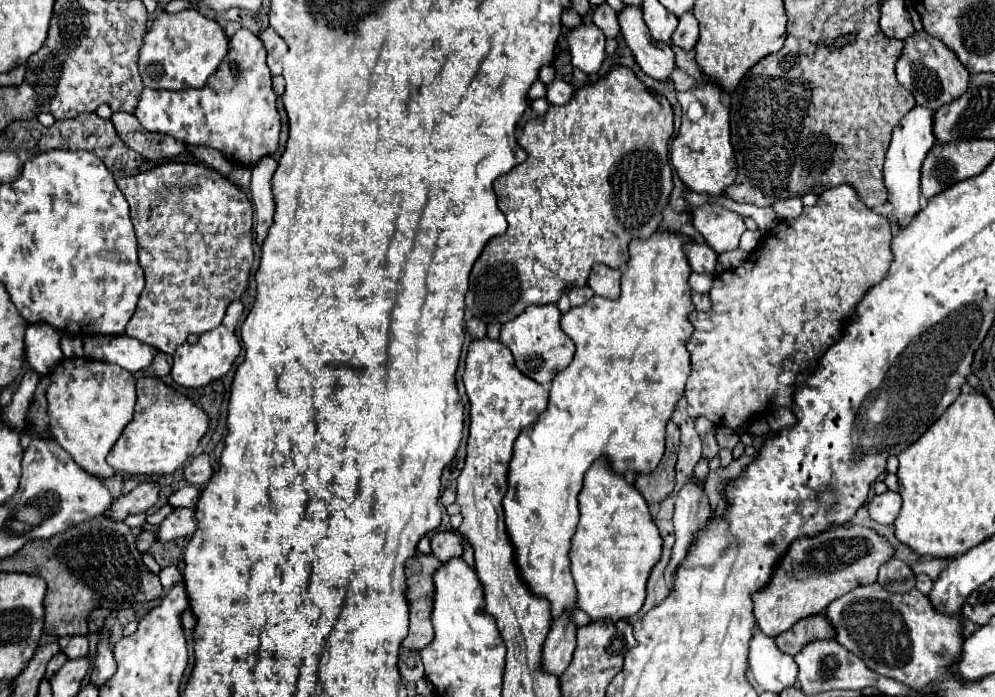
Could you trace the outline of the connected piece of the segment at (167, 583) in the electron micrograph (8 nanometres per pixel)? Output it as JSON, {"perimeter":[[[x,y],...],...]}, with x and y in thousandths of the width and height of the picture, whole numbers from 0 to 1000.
{"perimeter":[[[171,811],[171,813],[163,816],[159,828],[161,828],[161,834],[163,834],[165,845],[171,845],[171,842],[175,842],[177,836],[183,836],[183,822],[179,819],[179,813],[177,813],[177,811]]]}

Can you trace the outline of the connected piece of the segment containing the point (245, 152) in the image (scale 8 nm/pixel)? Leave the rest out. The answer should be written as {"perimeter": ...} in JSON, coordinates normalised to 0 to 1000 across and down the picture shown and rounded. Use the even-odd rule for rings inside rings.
{"perimeter":[[[239,42],[231,56],[229,79],[221,99],[203,128],[145,128],[135,162],[143,182],[153,191],[171,194],[189,208],[207,208],[219,214],[227,228],[243,237],[255,237],[265,222],[279,214],[281,165],[277,136],[273,131],[271,99],[267,93],[267,70],[259,50]]]}

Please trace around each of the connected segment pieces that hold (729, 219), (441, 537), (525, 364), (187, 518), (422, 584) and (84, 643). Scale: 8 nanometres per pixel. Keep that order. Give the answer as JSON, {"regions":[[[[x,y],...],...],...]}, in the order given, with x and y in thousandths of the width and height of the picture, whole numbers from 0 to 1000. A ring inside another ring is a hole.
{"regions":[[[[708,291],[695,303],[695,323],[722,366],[740,357],[750,331],[748,314],[742,306],[716,291]]],[[[438,765],[434,768],[434,793],[444,802],[446,808],[454,799],[464,799],[466,785],[464,785],[464,773],[458,765]]],[[[535,438],[523,455],[511,461],[505,466],[503,489],[515,504],[519,527],[539,549],[551,555],[555,544],[571,527],[571,521],[577,515],[577,492],[567,481],[563,472],[563,446],[559,438]]],[[[179,727],[173,739],[169,739],[161,759],[159,759],[159,776],[175,776],[181,770],[191,770],[197,762],[197,745],[195,745],[195,730],[185,730]]],[[[418,793],[408,808],[410,859],[412,859],[412,908],[404,920],[408,931],[424,931],[434,920],[434,854],[436,822],[442,816],[442,805],[436,796]]],[[[72,914],[68,928],[66,928],[66,943],[68,945],[82,945],[84,940],[88,940],[88,917],[86,914]]]]}

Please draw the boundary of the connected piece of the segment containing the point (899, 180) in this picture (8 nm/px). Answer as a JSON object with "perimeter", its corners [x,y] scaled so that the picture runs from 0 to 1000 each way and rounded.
{"perimeter":[[[919,154],[898,185],[896,205],[890,217],[890,234],[888,234],[888,265],[892,271],[892,291],[896,291],[898,303],[892,308],[894,323],[898,329],[907,329],[909,314],[917,317],[921,306],[925,303],[925,242],[929,234],[929,225],[939,211],[939,194],[937,194],[937,159],[931,154]]]}

